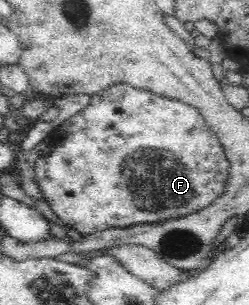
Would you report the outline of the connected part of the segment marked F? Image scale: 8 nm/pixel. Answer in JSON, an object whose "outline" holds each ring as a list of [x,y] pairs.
{"outline":[[[126,83],[113,84],[94,95],[87,107],[54,128],[48,140],[54,148],[48,156],[38,157],[36,183],[54,214],[83,235],[198,212],[224,192],[229,176],[224,147],[197,108]]]}

